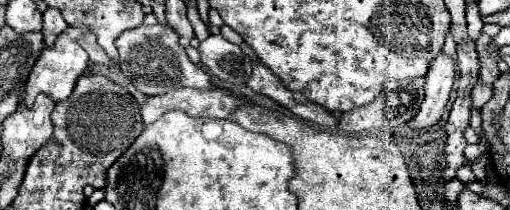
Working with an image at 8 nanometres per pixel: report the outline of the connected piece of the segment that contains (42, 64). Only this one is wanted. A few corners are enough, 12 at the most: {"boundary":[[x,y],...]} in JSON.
{"boundary":[[69,27],[43,49],[27,77],[19,107],[39,93],[55,103],[85,73],[77,43],[87,27]]}

